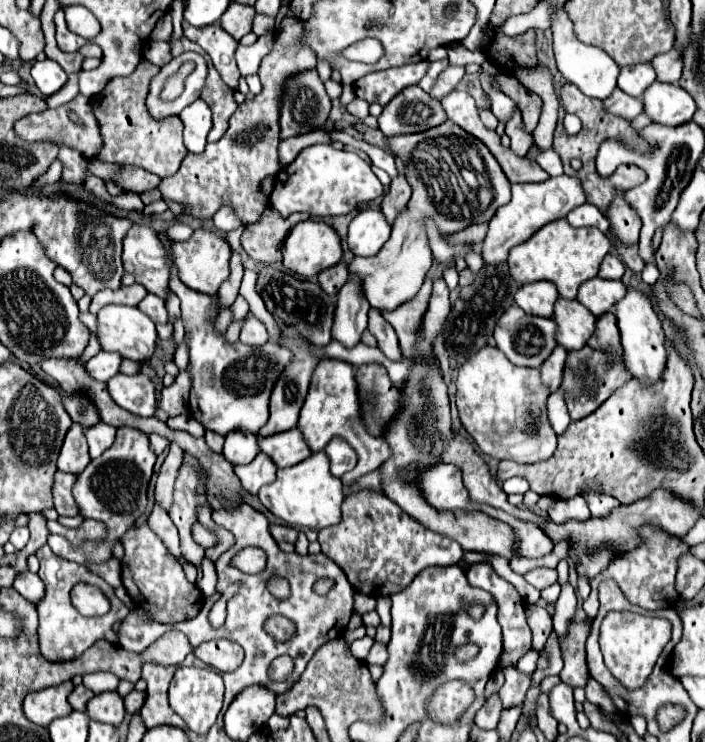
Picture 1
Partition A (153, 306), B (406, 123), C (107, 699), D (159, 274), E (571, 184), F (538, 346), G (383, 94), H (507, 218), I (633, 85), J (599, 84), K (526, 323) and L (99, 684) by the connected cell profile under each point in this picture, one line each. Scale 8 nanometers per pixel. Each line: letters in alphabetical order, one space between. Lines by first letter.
A
B
C
D
E H
F K
G
I
J
L

